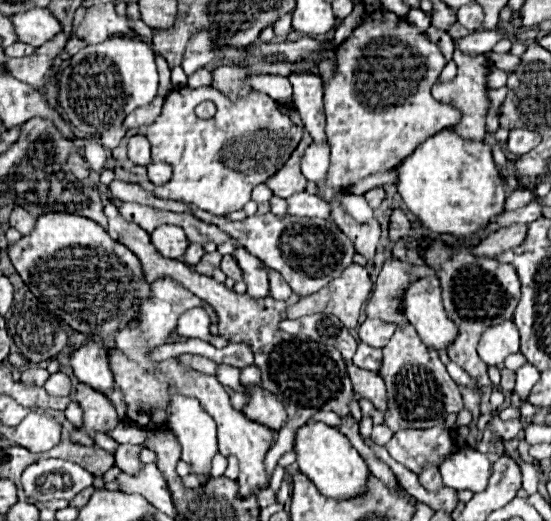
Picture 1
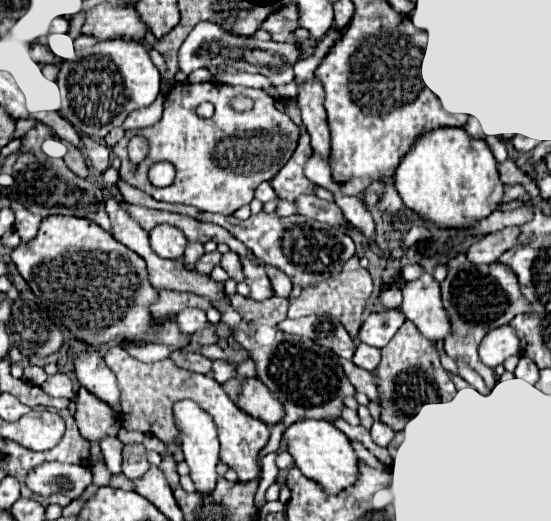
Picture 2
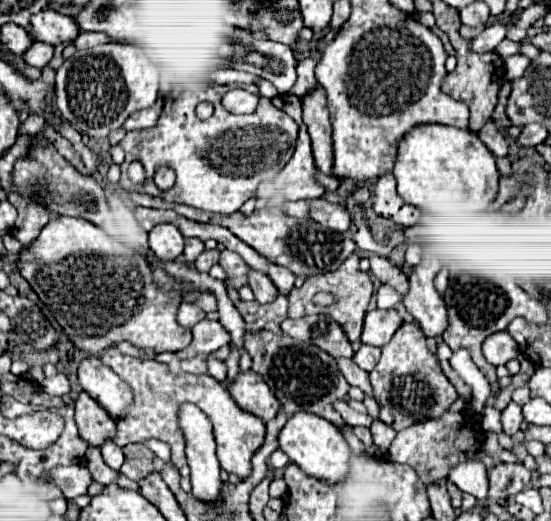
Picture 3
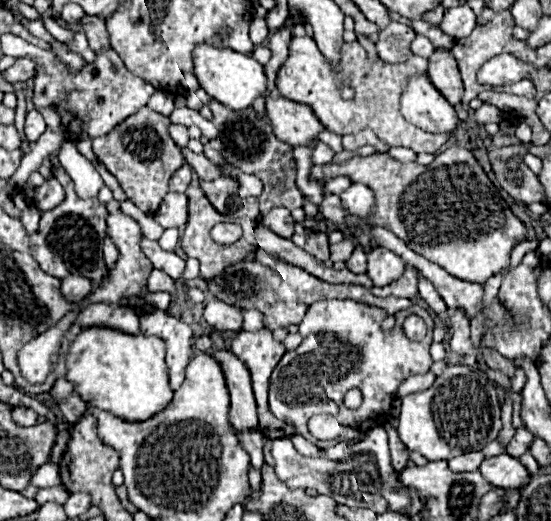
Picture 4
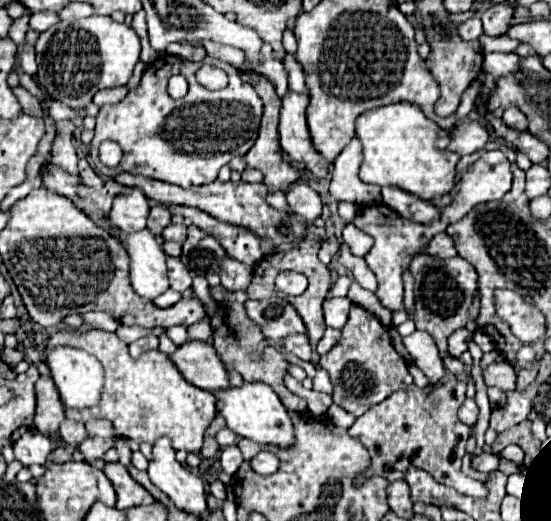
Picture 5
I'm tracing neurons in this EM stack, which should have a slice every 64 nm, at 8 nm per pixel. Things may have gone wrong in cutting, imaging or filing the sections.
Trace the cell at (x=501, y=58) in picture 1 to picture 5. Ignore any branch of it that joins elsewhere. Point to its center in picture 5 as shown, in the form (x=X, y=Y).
(x=500, y=65)

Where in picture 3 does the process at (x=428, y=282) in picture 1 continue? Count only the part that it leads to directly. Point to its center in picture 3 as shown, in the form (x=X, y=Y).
(x=424, y=304)

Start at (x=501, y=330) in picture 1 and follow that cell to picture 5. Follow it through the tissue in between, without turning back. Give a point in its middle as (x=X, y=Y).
(x=458, y=342)

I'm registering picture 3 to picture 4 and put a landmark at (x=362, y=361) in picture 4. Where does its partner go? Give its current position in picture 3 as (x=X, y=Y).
(x=193, y=146)

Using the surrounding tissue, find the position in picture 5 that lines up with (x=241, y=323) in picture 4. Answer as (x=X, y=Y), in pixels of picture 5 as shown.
(x=284, y=191)

